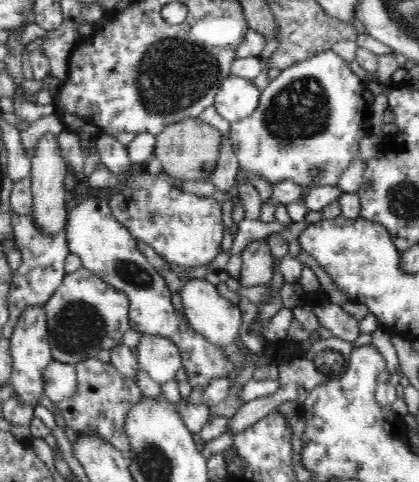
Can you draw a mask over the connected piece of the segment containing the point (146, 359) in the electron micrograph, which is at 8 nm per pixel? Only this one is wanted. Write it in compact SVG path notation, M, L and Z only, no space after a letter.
M142 335L134 351L139 368L160 385L174 379L183 366L180 349L174 341L160 335Z

